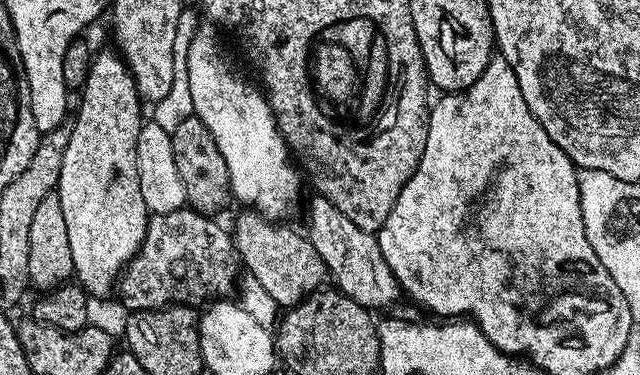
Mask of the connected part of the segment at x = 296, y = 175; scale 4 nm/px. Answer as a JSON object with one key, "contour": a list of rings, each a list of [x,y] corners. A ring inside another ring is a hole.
{"contour":[[[198,26],[187,49],[187,78],[194,102],[193,114],[211,129],[215,145],[219,145],[219,153],[223,153],[223,161],[227,161],[232,198],[266,219],[277,221],[285,217],[281,215],[287,214],[289,207],[300,201],[303,175],[285,160],[290,158],[291,152],[277,130],[268,99],[229,64],[228,57],[221,52],[217,34],[216,26]]]}

